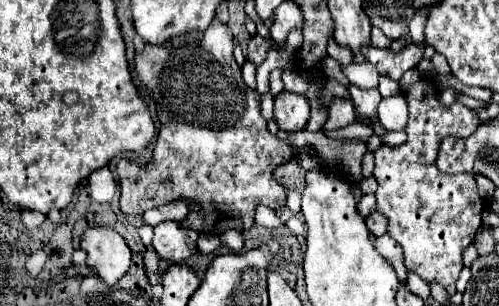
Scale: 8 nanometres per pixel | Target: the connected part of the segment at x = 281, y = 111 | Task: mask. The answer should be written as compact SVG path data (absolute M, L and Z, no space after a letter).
M281 92L281 96L275 98L275 122L281 130L297 132L303 130L309 122L309 102L301 94L293 92Z

